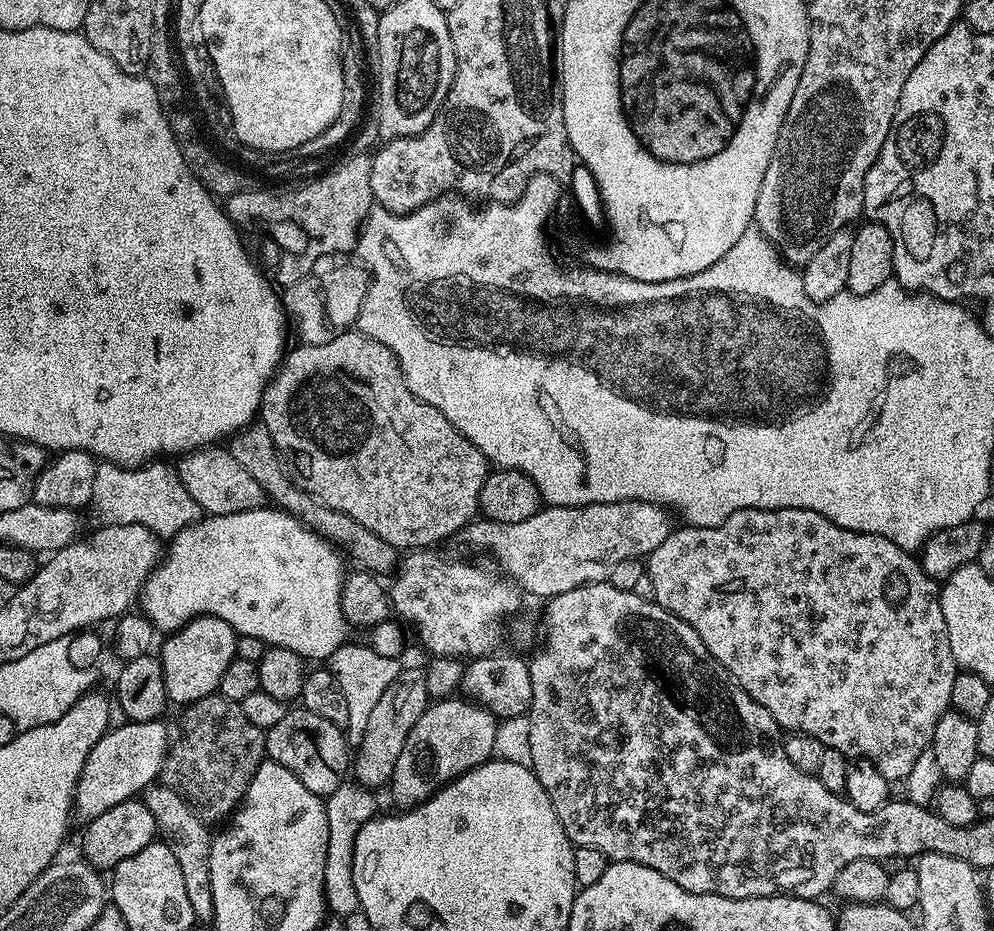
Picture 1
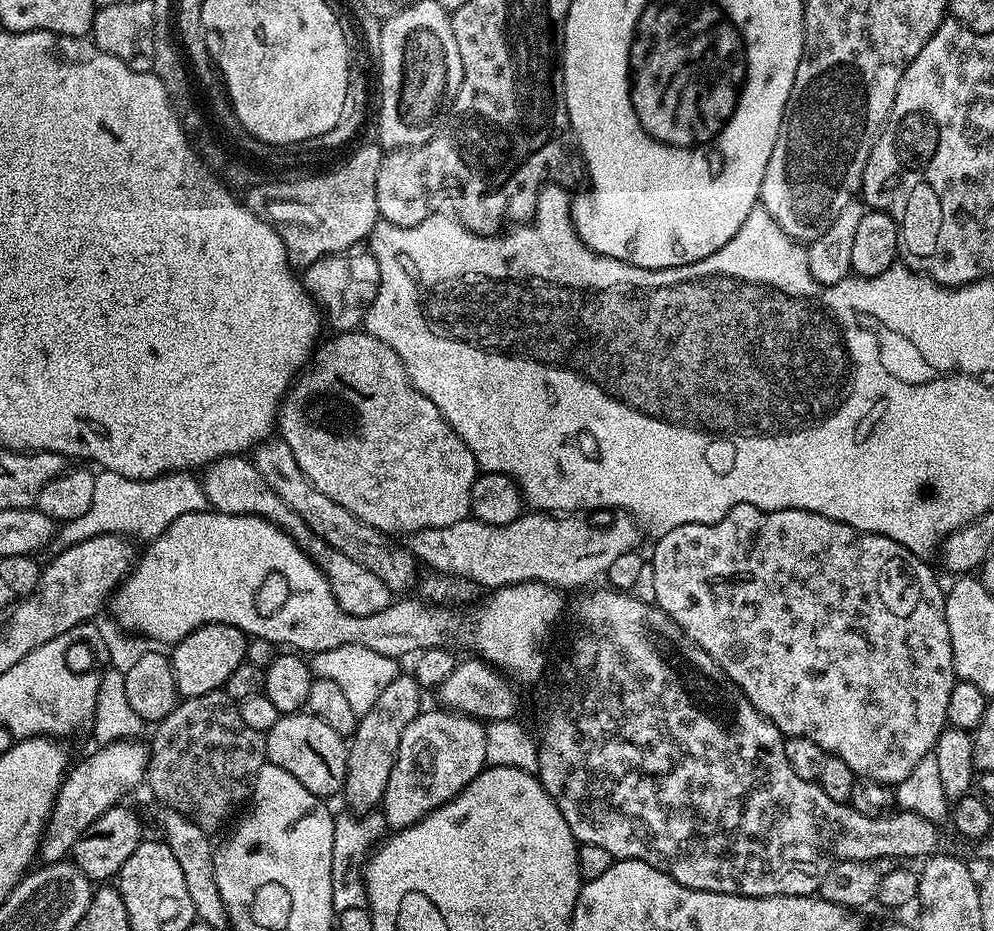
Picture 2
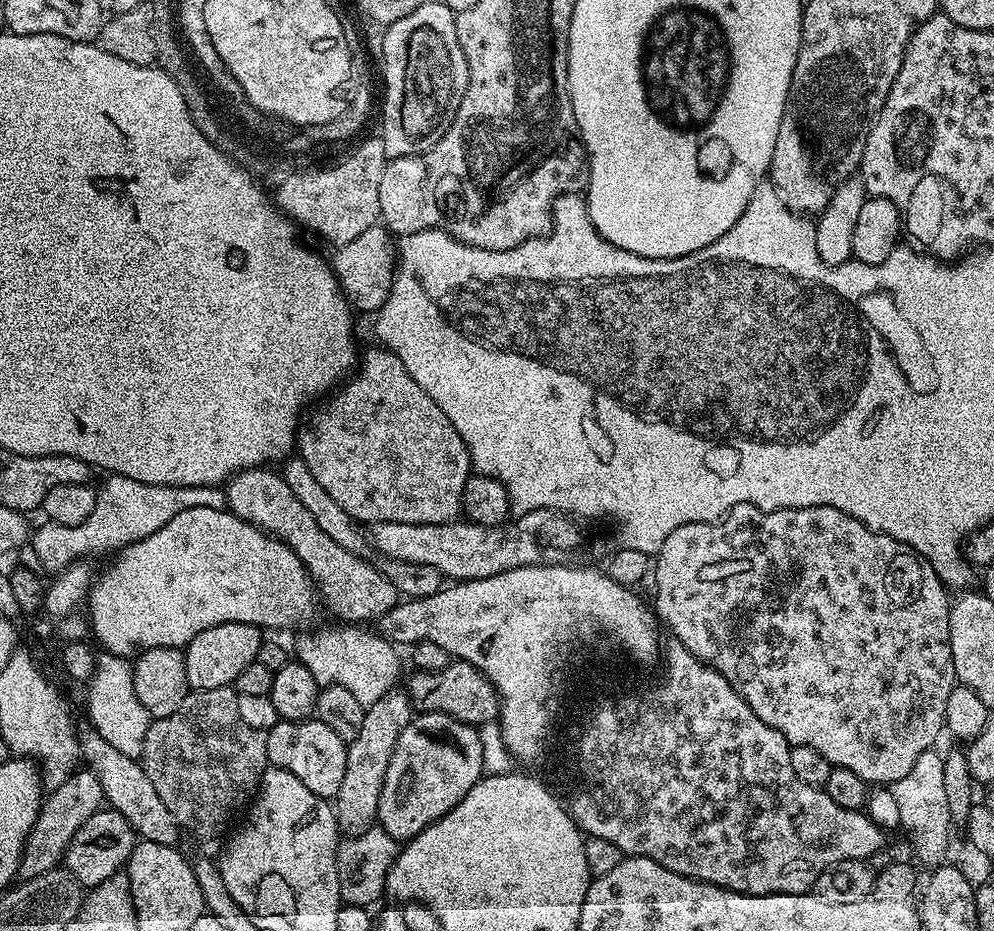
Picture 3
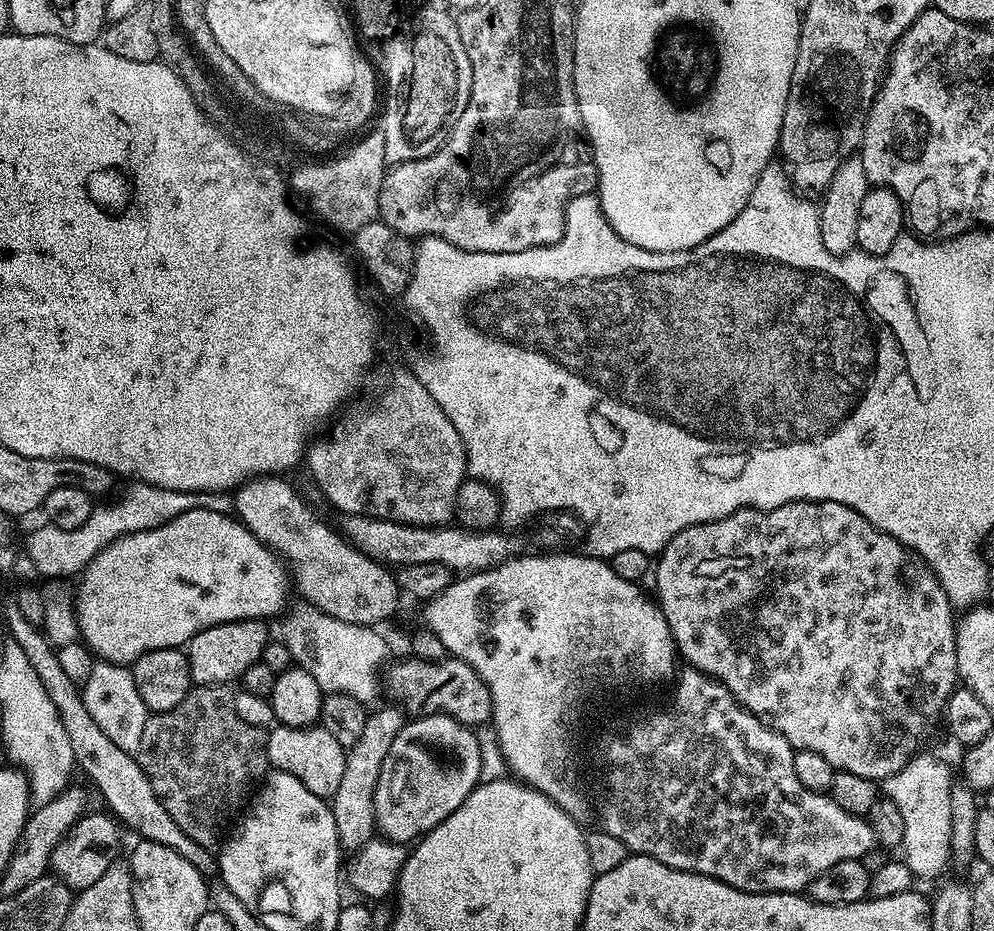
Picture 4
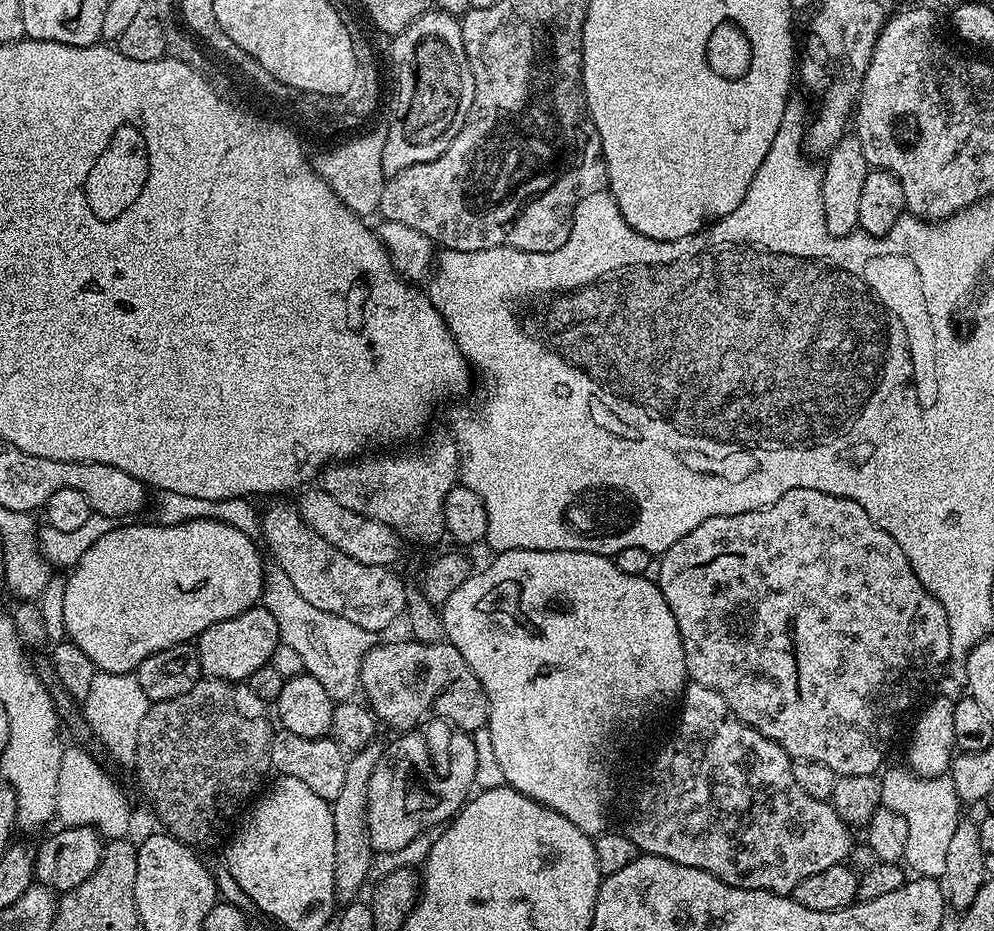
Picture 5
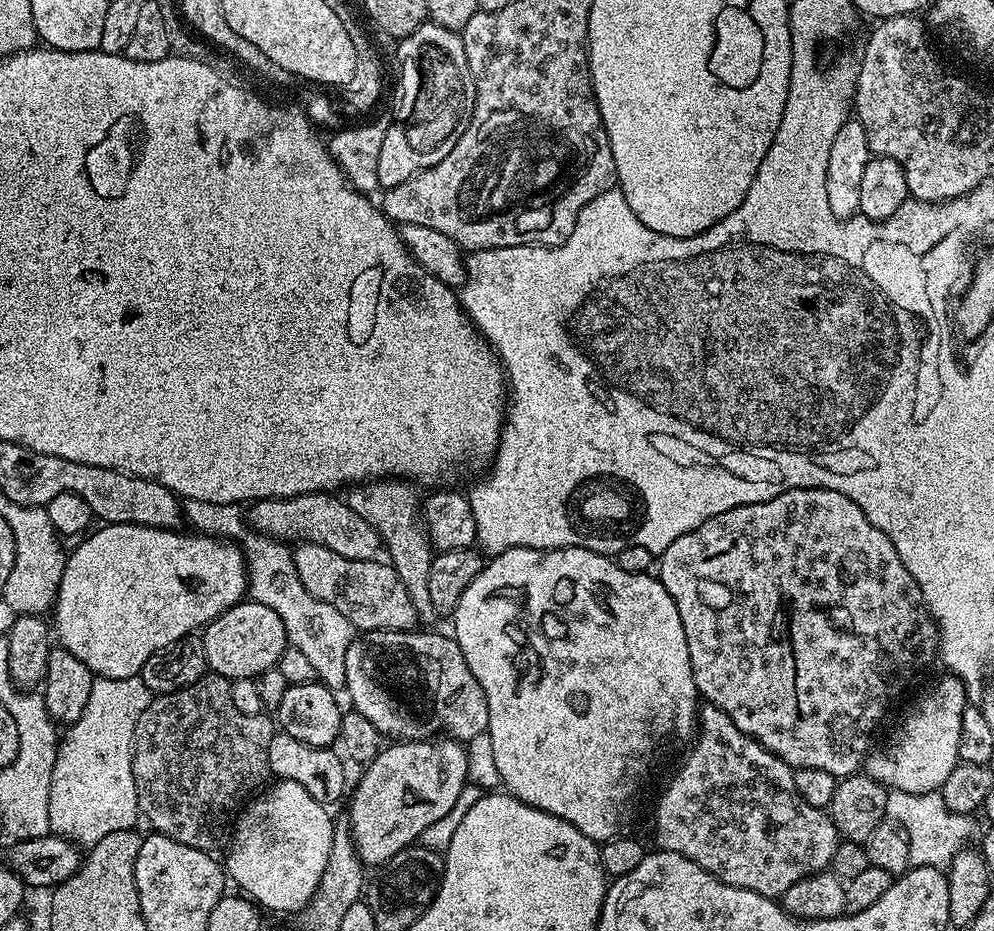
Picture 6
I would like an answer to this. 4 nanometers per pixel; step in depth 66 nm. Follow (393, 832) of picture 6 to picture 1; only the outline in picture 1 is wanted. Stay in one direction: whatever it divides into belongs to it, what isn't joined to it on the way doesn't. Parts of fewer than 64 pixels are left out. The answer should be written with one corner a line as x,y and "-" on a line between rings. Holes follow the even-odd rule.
449,698
429,703
418,718
390,781
392,796
401,809
415,808
431,798
437,788
493,759
498,718
489,708
467,698

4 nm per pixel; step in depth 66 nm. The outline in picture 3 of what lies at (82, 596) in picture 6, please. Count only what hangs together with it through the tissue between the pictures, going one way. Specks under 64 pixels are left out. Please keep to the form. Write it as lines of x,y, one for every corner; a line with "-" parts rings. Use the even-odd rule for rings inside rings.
219,508
182,510
162,530
125,544
112,557
108,569
93,579
88,590
86,620
91,635
96,635
95,643
114,656
128,658
146,648
183,649
202,630
226,622
246,622
261,630
292,628
311,610
312,596
314,600
314,585
292,550
275,536

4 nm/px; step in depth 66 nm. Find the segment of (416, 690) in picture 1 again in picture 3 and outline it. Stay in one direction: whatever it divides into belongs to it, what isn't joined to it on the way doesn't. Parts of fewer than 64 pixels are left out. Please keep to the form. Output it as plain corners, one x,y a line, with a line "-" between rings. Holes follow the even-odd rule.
404,690
388,692
365,708
358,738
347,741
346,774
342,774
342,786
338,786
338,794
334,797
336,822
345,837
360,836
377,823
378,798
382,794
386,766
390,766
390,754
394,754
394,746
413,715
412,701

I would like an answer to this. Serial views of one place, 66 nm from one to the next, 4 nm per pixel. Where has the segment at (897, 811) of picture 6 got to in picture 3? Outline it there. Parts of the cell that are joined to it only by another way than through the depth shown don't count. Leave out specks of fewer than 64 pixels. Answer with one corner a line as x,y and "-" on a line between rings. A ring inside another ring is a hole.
932,750
924,752
909,774
900,778
890,788
900,811
901,827
907,829
912,838
912,850
915,856
922,863
933,863
932,865
940,862
938,860
948,846
948,836
952,830
946,790
943,786
944,759
934,753

